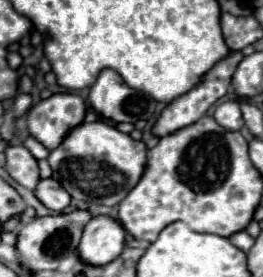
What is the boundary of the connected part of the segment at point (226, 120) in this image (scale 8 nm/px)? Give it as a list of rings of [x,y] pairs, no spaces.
[[[224,100],[214,112],[214,120],[226,130],[240,130],[244,126],[236,100]]]

